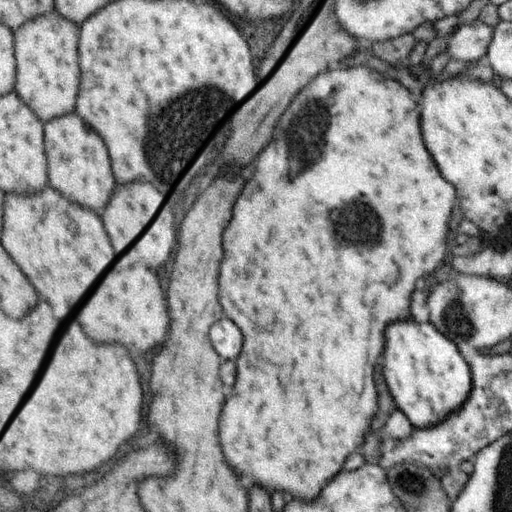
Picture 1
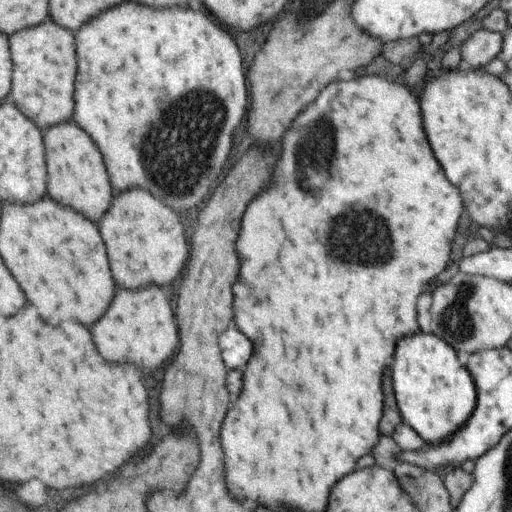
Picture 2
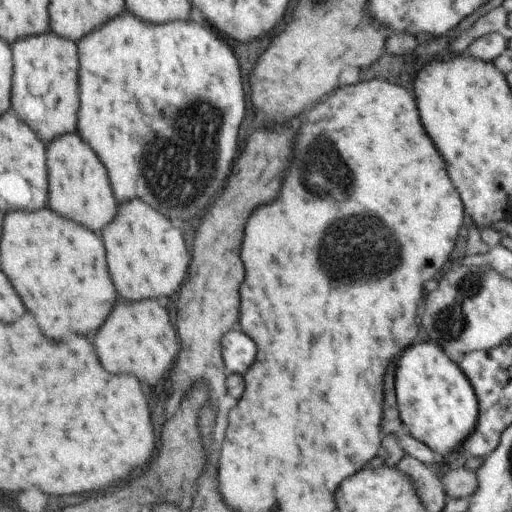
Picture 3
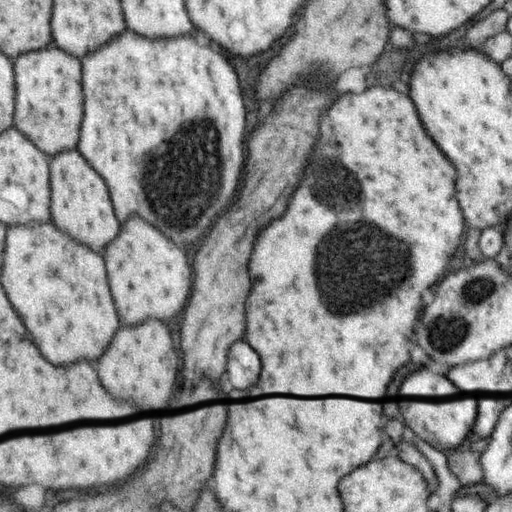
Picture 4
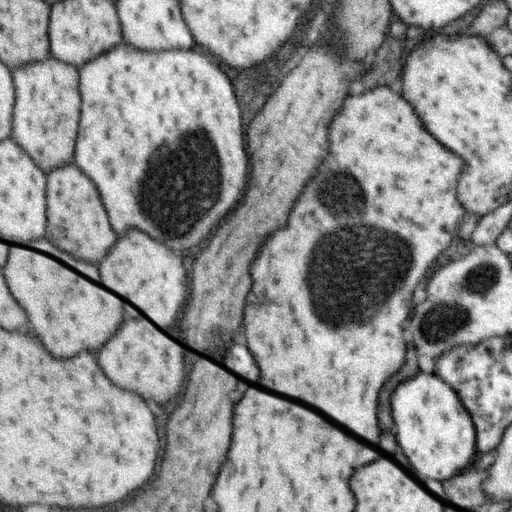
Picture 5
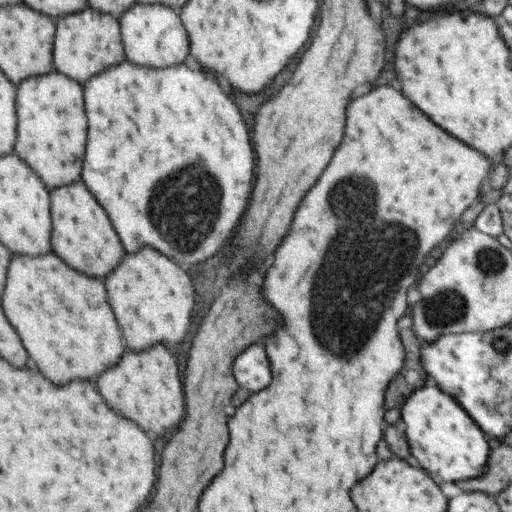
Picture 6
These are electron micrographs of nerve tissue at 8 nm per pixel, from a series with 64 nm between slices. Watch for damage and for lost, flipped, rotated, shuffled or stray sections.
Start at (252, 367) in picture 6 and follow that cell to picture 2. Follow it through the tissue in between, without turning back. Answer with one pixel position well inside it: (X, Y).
(236, 349)

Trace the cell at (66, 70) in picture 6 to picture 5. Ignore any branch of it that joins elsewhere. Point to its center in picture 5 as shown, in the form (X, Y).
(80, 29)

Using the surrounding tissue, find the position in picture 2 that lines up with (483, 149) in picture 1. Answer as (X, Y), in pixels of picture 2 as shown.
(488, 152)

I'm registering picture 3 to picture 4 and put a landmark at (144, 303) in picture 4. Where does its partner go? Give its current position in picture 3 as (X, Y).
(143, 292)

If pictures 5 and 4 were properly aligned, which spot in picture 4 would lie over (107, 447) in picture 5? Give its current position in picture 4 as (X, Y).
(102, 438)

